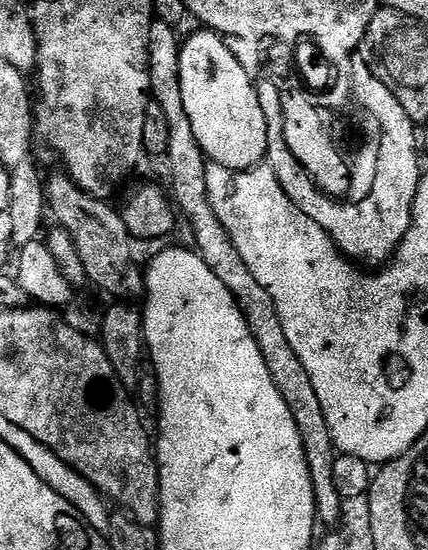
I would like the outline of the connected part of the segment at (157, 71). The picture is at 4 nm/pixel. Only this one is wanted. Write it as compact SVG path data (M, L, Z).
M157 20L150 23L150 31L148 32L148 64L150 65L152 101L160 104L160 108L164 108L164 117L168 120L168 152L164 159L165 165L170 165L170 188L168 187L168 190L172 195L173 205L177 207L180 214L180 209L182 209L182 214L186 217L191 232L194 233L195 244L193 243L193 245L196 247L196 253L204 260L204 264L208 264L208 268L212 268L212 272L216 276L220 276L224 288L228 288L228 292L232 292L232 296L260 348L260 356L264 356L264 364L268 364L268 372L272 376L284 404L288 404L288 412L292 412L292 420L296 420L296 428L300 432L300 440L304 444L304 456L308 460L308 472L314 485L314 513L321 525L323 522L324 525L330 526L326 528L334 528L339 525L341 520L343 499L336 492L336 486L332 484L332 464L336 457L336 451L334 441L330 435L330 423L327 422L324 412L320 408L320 400L316 400L314 382L308 380L308 372L304 368L304 364L300 364L296 352L292 352L292 344L288 344L288 336L284 336L284 328L280 324L278 314L274 311L274 305L268 296L268 292L264 288L260 288L260 284L252 276L252 272L248 272L248 266L244 264L240 252L236 252L236 248L226 237L226 230L222 226L221 217L214 211L212 195L206 186L208 159L202 153L200 144L196 144L196 136L192 136L192 124L188 124L188 112L184 112L184 96L180 93L180 52L182 47L178 33L179 31L175 27Z

